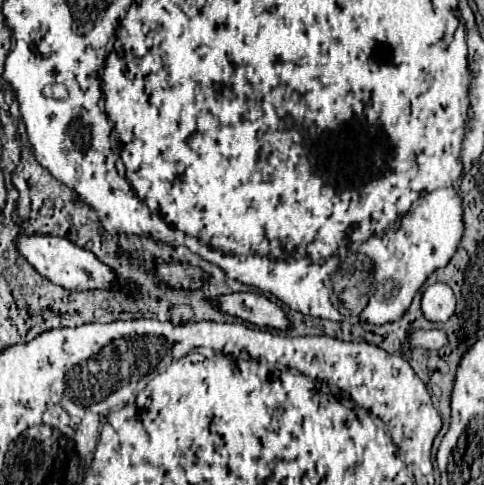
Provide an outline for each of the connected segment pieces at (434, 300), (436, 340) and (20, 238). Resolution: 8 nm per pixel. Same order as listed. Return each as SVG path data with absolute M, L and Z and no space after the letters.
M430 284L422 294L422 312L432 322L446 322L456 308L456 298L448 284Z
M412 330L409 333L408 342L404 346L404 352L416 347L438 350L444 344L446 344L446 334L442 330Z
M18 234L16 236L18 252L48 280L68 290L94 290L94 288L112 288L114 272L104 266L92 252L78 248L68 238L48 236L48 234Z

